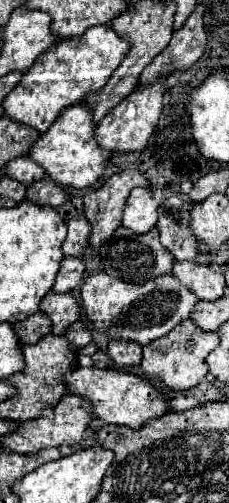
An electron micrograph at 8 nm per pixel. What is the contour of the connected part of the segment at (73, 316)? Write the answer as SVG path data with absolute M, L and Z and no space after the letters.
M49 293L45 295L39 307L41 307L41 313L51 317L55 335L65 335L67 327L79 321L81 317L77 299L71 293Z

